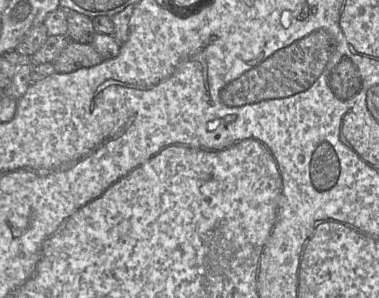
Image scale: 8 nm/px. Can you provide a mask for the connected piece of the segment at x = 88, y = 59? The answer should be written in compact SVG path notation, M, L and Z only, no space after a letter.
M71 41L53 62L55 72L70 73L100 64L104 59L90 43Z

